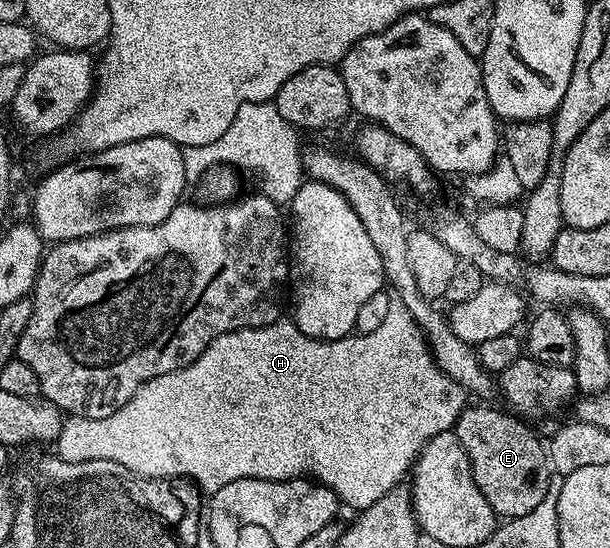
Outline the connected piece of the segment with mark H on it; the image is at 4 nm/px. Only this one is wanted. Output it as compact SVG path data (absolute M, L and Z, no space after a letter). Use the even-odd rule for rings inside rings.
M392 296L389 300L389 313L385 316L385 320L374 332L368 334L355 332L346 338L326 342L305 336L305 332L301 332L301 328L297 328L294 321L280 320L268 326L258 326L252 330L234 330L217 336L217 340L213 340L209 348L205 348L205 352L201 352L201 356L193 360L193 364L149 380L144 386L137 388L133 400L117 408L113 416L68 417L63 423L59 437L54 440L53 446L59 449L56 450L57 457L66 462L113 460L113 464L121 464L129 468L129 472L139 474L142 478L190 480L203 492L220 490L225 488L225 484L233 484L233 480L256 478L284 482L290 478L306 478L329 487L339 497L344 507L352 506L352 511L358 512L377 504L377 500L381 500L390 490L400 485L426 442L441 432L451 430L459 419L459 413L468 404L468 391L464 390L461 384L454 382L435 362L435 355L431 352L427 335L419 327L417 320L413 320L409 308L405 308L405 300Z

